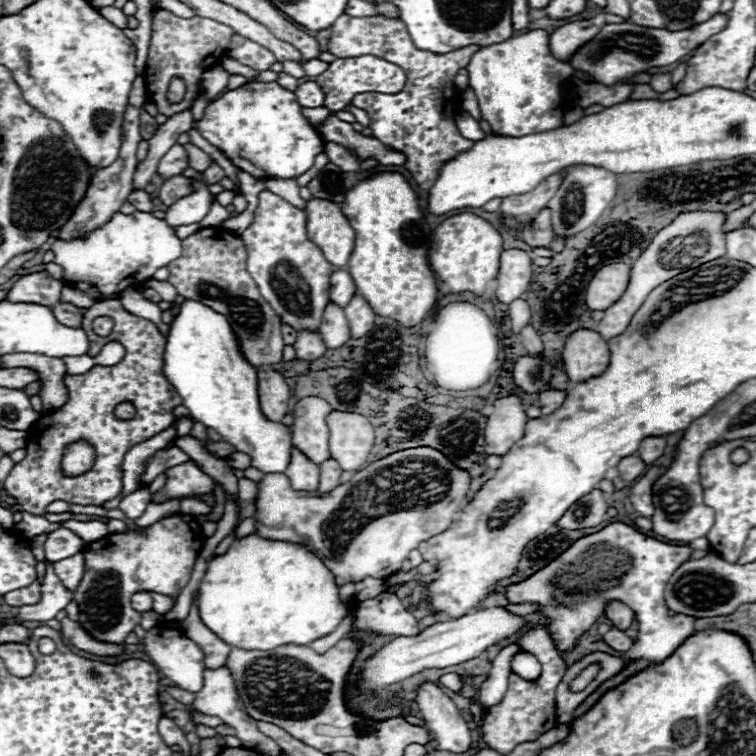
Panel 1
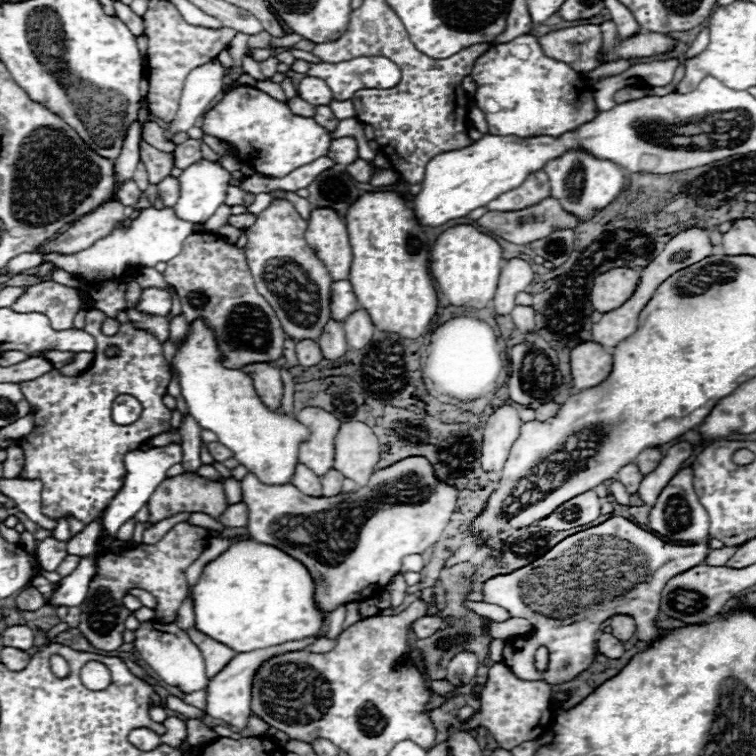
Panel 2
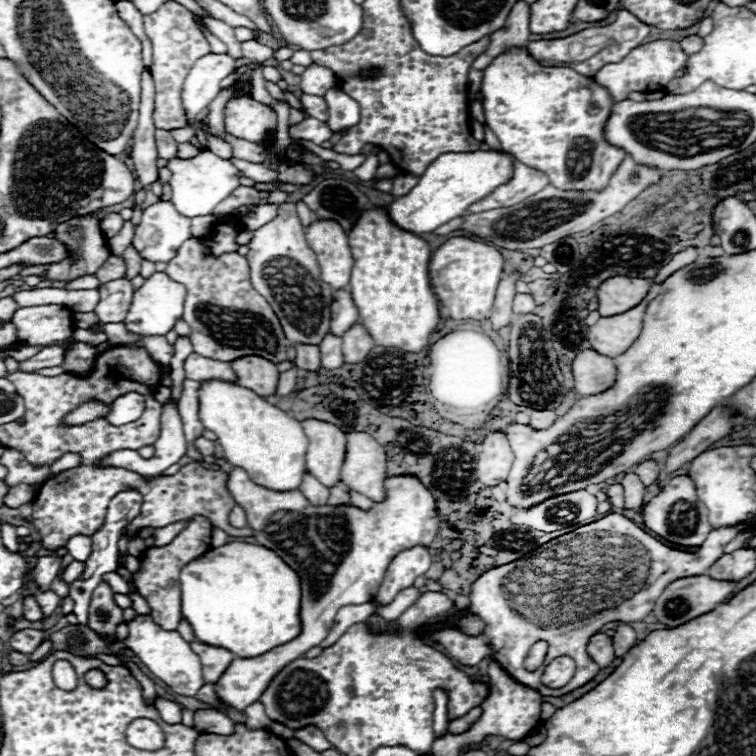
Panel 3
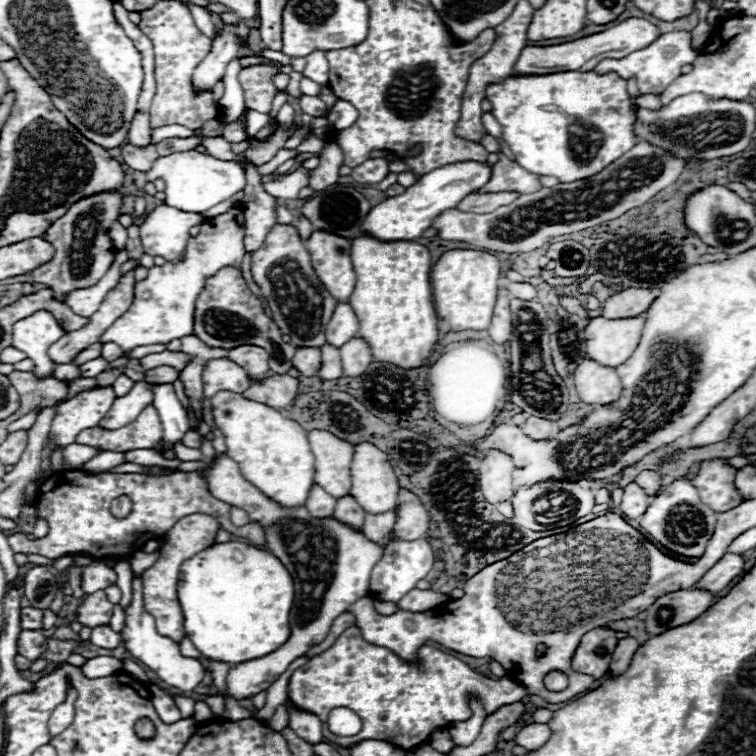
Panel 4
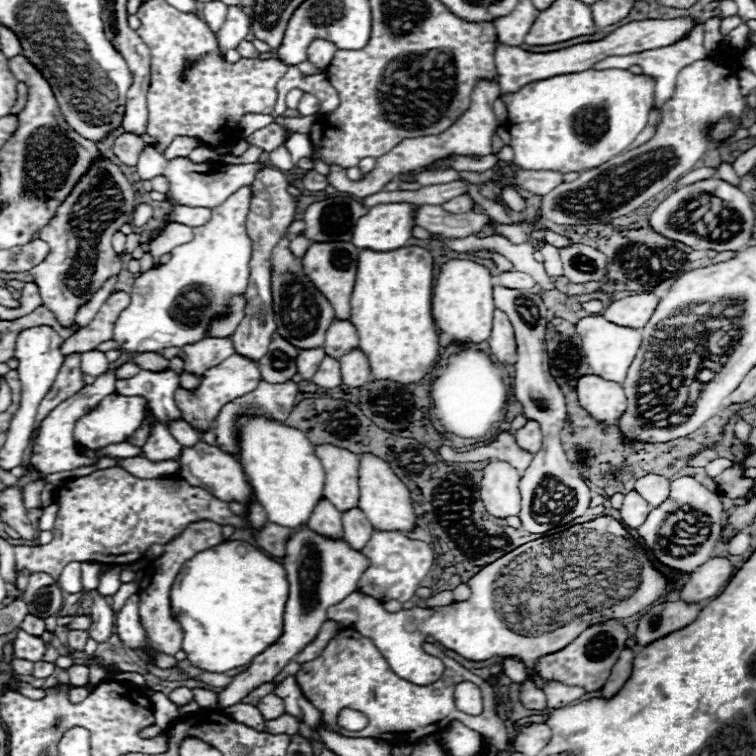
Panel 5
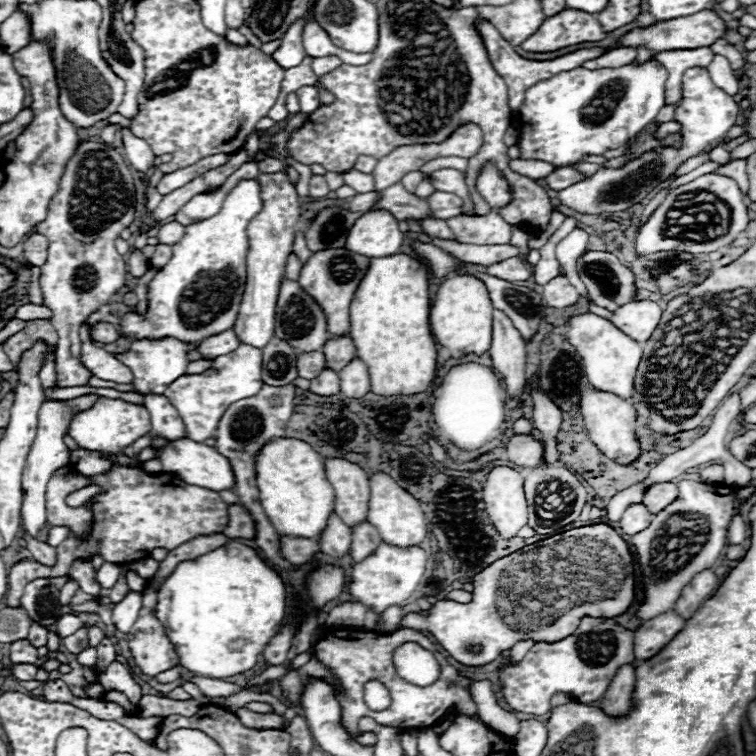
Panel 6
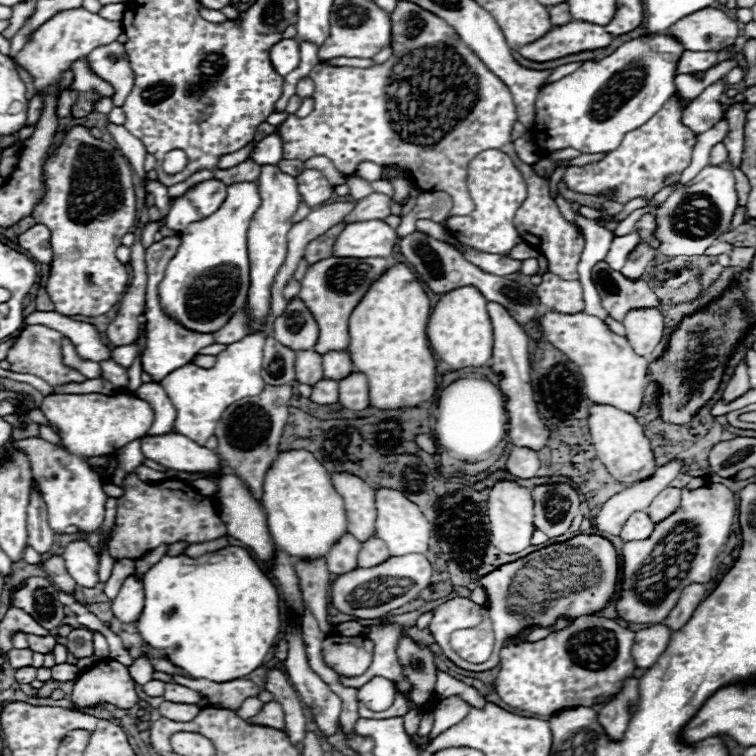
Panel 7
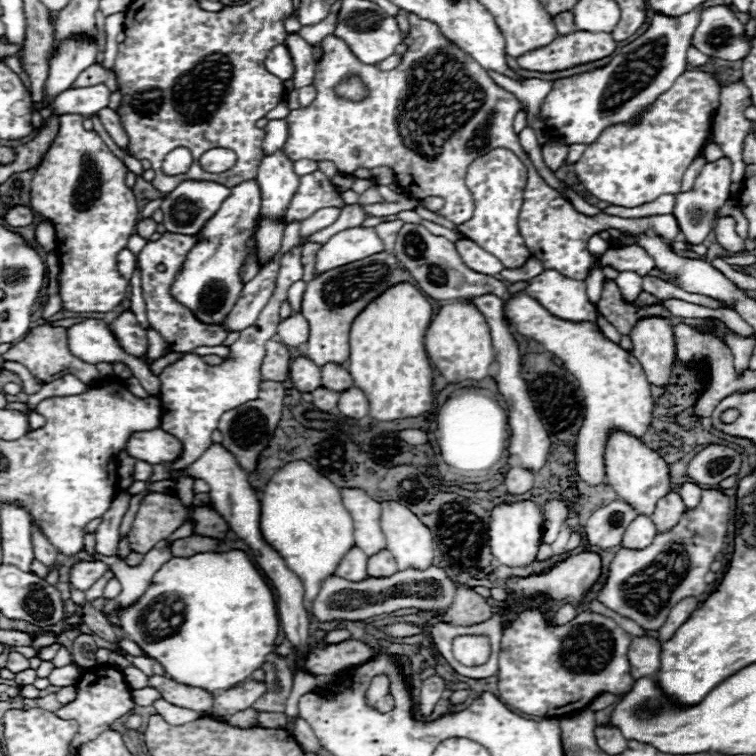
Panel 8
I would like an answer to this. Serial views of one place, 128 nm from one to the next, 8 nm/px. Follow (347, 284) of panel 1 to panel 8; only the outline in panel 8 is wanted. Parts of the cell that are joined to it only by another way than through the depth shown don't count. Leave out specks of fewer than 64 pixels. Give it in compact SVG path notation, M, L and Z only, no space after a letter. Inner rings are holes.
M324 366L322 368L322 386L340 394L340 392L352 388L354 382L344 366Z

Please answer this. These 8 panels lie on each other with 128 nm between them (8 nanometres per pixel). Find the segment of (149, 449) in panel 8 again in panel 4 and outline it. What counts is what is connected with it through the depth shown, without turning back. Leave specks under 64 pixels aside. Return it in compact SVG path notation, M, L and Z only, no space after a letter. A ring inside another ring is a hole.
M72 443L64 449L64 466L66 469L78 469L88 462L90 458L94 458L96 454L100 454L100 452L102 450L98 450L94 446ZM218 454L210 462L210 466L204 470L204 478L214 498L242 508L252 522L260 522L264 526L266 550L280 558L294 580L296 596L290 608L290 638L278 650L274 650L274 654L242 662L242 666L234 666L228 672L228 692L232 698L242 700L266 690L288 668L290 662L304 656L312 646L326 638L334 618L340 616L346 606L362 596L368 596L370 572L380 560L382 550L380 546L368 542L362 532L350 530L334 518L314 520L306 508L286 510L278 506L248 482L240 472L238 462L226 454Z

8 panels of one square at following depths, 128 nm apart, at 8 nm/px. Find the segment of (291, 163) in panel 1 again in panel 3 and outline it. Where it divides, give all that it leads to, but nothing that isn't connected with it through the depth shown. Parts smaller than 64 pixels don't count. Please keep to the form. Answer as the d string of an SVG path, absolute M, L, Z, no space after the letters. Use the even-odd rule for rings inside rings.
M248 96L230 98L224 110L224 126L236 138L264 144L270 140L268 130L276 128L276 112ZM314 118L302 120L300 124L288 128L288 132L294 138L306 138L306 140L310 140L314 144L322 144L322 142L332 138L332 130L328 128L328 124L326 122L318 122Z

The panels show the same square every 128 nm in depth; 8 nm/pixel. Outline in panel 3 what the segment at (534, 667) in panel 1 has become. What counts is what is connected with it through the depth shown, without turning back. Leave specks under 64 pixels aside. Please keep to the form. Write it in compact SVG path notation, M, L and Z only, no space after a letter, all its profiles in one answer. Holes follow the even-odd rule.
M610 512L596 522L542 544L520 560L490 568L478 580L474 580L468 594L468 610L486 622L486 628L480 636L468 636L452 626L434 630L418 628L416 634L420 640L440 642L448 650L450 658L464 666L474 666L480 660L490 658L498 662L516 682L540 692L542 696L564 696L588 684L598 674L598 666L594 666L586 654L586 644L592 634L596 634L608 622L636 622L648 616L654 596L662 594L662 590L678 578L706 574L706 570L722 556L724 546L748 526L750 522L742 522L738 526L712 530L698 552L690 554L664 546L626 516ZM608 596L632 598L620 600L622 604L616 608L608 608ZM538 640L546 640L550 648L546 664L530 674L524 668L524 660L530 646ZM558 656L570 656L576 664L576 674L568 682L568 688L550 690L542 684L540 676L544 674L544 668Z

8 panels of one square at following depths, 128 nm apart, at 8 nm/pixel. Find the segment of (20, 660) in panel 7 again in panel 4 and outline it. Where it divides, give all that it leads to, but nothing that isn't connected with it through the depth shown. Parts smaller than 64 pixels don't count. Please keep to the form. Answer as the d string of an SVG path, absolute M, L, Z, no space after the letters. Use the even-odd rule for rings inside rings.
M22 630L18 636L18 654L32 662L42 658L46 646L46 636L40 630Z

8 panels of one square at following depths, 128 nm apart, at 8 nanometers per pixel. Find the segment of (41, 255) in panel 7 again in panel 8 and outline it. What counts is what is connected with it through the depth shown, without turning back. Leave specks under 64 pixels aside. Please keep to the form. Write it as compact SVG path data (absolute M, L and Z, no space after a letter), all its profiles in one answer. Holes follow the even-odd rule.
M38 224L36 226L36 242L40 246L46 246L46 250L52 250L56 246L56 234L54 234L54 228L50 224Z

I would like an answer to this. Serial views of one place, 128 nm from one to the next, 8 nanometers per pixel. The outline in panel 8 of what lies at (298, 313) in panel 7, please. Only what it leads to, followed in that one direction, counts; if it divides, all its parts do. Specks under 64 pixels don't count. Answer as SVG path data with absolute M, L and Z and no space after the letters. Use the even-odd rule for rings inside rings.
M302 314L290 316L278 324L278 340L286 346L302 346L308 340L308 322Z

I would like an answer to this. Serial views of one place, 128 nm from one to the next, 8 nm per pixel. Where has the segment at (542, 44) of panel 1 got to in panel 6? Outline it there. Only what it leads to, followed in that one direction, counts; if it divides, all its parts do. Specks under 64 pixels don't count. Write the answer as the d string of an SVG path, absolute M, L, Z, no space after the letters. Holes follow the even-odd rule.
M646 60L644 64L626 64L620 68L602 68L602 70L586 70L574 68L570 72L560 72L554 78L542 80L534 84L526 92L526 100L520 108L520 138L518 146L522 156L520 158L534 158L552 162L556 166L564 166L566 162L578 162L582 154L596 154L600 156L604 150L624 146L632 136L636 136L650 120L666 104L666 78L668 72L656 60Z

